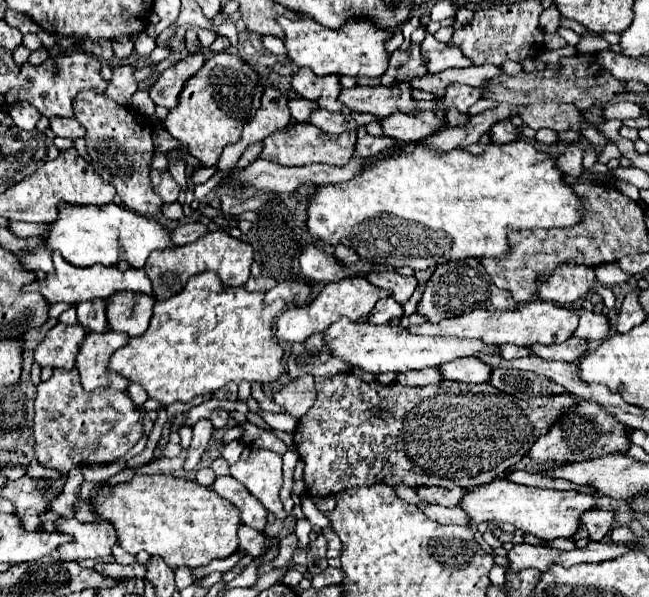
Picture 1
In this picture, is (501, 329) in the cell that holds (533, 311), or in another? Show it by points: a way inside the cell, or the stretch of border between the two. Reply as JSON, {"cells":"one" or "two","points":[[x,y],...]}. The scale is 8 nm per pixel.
{"cells":"one","points":[[509,328]]}

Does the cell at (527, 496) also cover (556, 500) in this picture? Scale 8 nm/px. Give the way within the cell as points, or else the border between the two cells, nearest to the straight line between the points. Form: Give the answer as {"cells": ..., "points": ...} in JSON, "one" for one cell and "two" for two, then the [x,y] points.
{"cells":"one","points":[[542,501]]}

